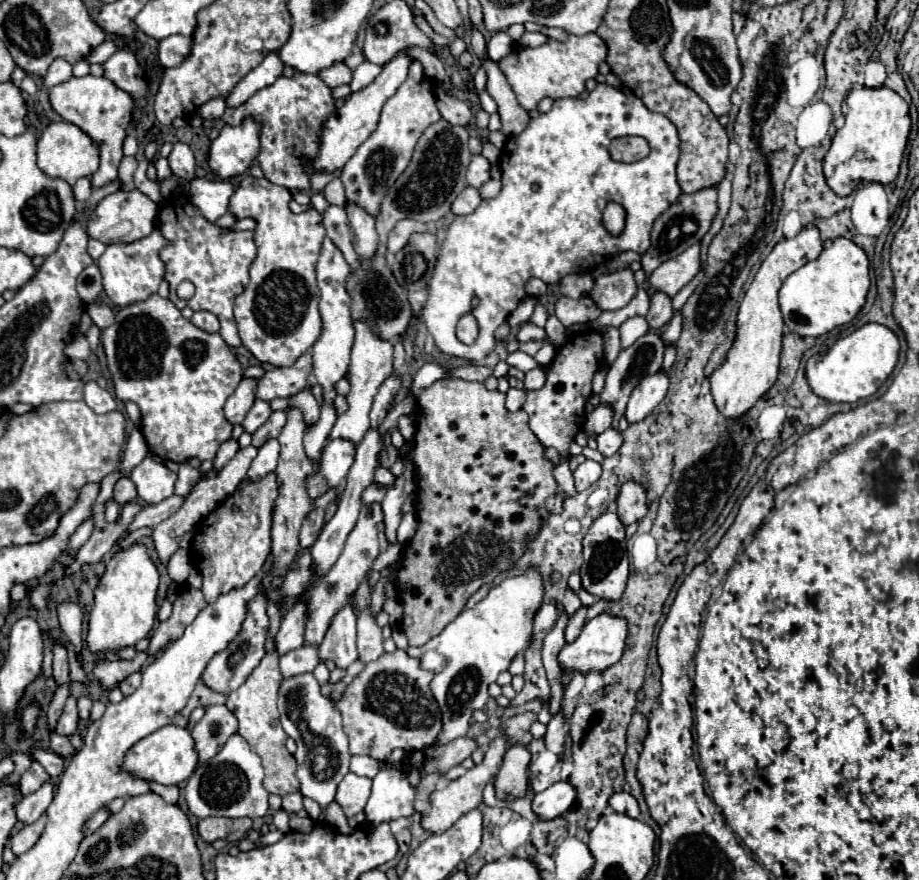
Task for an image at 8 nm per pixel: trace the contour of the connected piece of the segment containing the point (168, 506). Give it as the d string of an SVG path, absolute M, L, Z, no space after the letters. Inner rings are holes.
M172 495L172 497L164 499L158 505L150 505L148 509L144 509L142 513L136 515L136 519L128 527L128 531L140 529L140 525L158 525L160 521L164 521L166 517L170 517L172 513L176 513L176 509L180 509L180 505L184 501L186 501L186 495Z

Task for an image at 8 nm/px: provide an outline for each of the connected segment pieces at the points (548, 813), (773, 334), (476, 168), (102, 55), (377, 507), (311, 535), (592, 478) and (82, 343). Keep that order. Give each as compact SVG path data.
M558 781L544 793L538 793L532 801L532 809L540 819L554 819L560 813L572 809L576 801L576 787L570 781Z
M814 225L804 227L796 237L780 241L764 259L752 285L748 287L736 317L736 337L724 363L712 373L710 387L718 411L726 419L740 419L774 383L778 377L778 359L782 351L784 323L778 305L778 291L784 279L804 263L816 259L822 251L822 239Z
M474 155L470 165L468 165L468 173L466 173L466 179L468 179L468 185L480 189L482 183L486 183L490 179L490 161L484 157L484 155Z
M110 39L110 41L106 41L104 45L98 45L96 49L92 49L92 53L86 55L86 61L88 61L88 63L102 63L102 61L106 61L112 53L116 53L116 49L118 49L116 41Z
M372 503L372 505L362 505L360 517L356 527L352 529L352 533L346 539L344 551L338 557L338 561L334 563L334 567L322 577L322 581L310 591L306 605L308 605L308 623L306 623L306 645L320 645L322 637L332 621L332 617L346 605L346 601L350 599L350 595L358 589L358 585L364 581L368 569L372 567L374 559L380 555L378 523L384 521L384 511L380 503Z
M316 507L312 513L308 513L308 517L304 519L302 529L300 529L300 545L304 549L312 547L312 543L316 541L316 537L322 531L322 525L324 525L324 509Z
M586 459L582 465L576 467L574 471L574 481L576 481L576 489L578 491L586 491L590 485L594 485L602 475L602 467L596 461Z
M78 337L78 339L72 339L66 347L64 347L64 355L68 359L86 359L90 355L90 345L84 337Z

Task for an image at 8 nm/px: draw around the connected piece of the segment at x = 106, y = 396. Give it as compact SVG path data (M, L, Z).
M96 381L84 385L84 401L94 413L110 413L116 409L116 399L106 389L98 387Z

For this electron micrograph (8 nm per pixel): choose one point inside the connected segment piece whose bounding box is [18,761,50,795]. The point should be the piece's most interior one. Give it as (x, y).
(31, 780)

